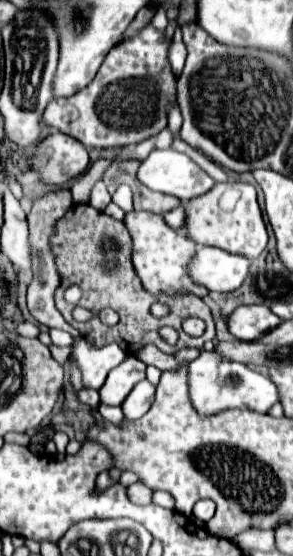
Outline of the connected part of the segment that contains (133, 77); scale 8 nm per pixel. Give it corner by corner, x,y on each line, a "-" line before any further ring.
152,23
140,29
132,39
116,45
104,59
94,81
72,97
50,101
44,121
78,139
88,149
136,145
158,135
168,123
168,109
176,103
176,77
168,61
172,39

